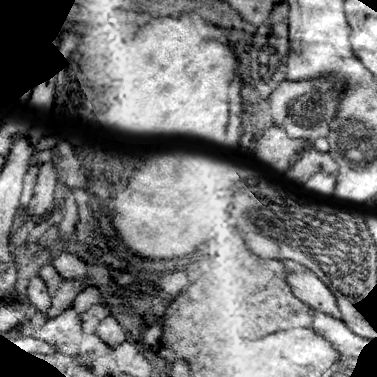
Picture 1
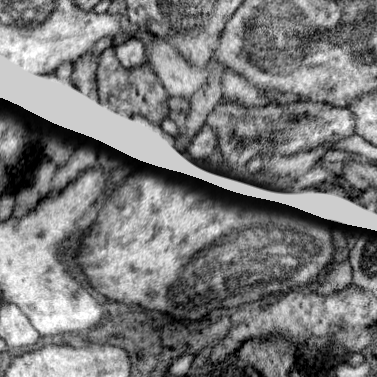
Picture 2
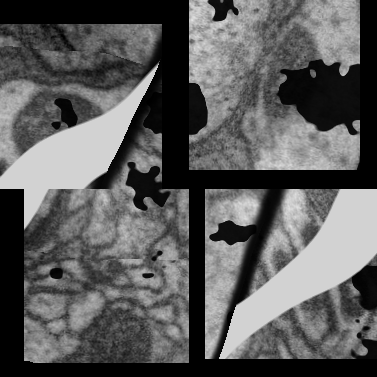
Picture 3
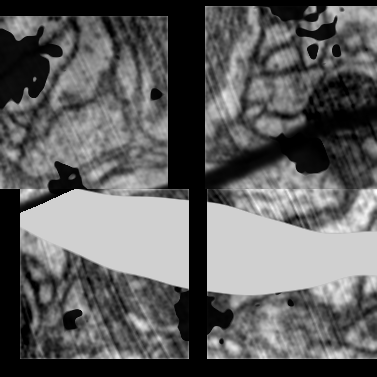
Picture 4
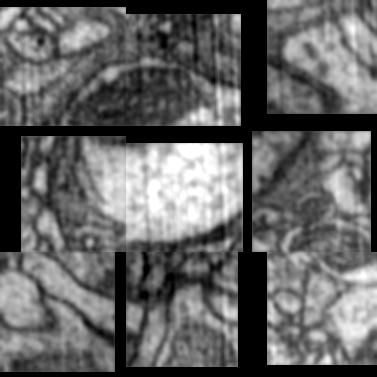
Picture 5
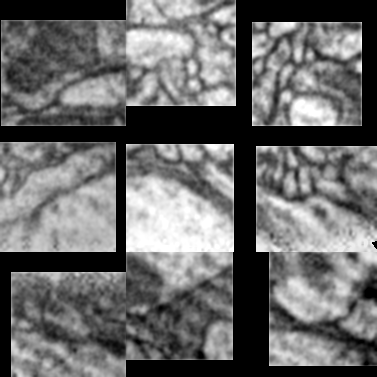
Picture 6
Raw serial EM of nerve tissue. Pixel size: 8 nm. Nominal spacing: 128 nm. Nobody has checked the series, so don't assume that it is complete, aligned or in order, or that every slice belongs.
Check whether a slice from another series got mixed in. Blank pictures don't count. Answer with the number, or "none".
none

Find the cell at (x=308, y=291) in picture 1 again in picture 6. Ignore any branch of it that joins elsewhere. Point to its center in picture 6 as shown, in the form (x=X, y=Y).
(x=165, y=148)

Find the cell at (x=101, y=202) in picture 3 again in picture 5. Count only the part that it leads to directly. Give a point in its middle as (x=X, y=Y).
(x=262, y=245)

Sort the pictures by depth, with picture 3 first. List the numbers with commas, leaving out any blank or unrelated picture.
3, 6, 2, 5, 4, 1

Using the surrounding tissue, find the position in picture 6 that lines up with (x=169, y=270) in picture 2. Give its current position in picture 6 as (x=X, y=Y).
(x=179, y=262)

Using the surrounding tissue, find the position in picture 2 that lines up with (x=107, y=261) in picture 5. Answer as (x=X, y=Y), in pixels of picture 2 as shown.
(x=260, y=153)

